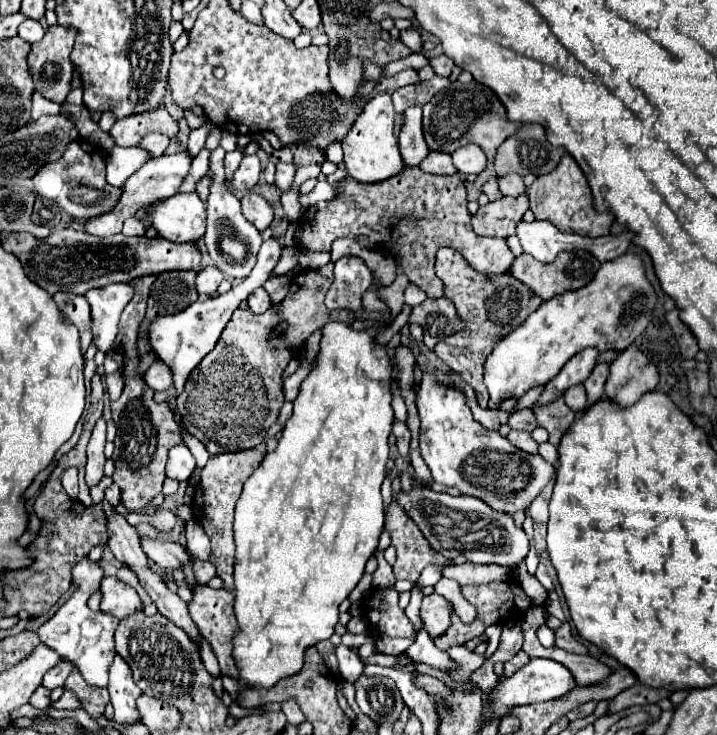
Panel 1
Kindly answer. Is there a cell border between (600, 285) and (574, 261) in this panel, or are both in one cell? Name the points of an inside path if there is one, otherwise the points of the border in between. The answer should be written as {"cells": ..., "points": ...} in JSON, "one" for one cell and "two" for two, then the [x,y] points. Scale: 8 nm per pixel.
{"cells":"two","points":[[544,301],[554,298],[557,294],[567,293],[569,290],[578,290],[586,286],[595,277],[602,263]]}

